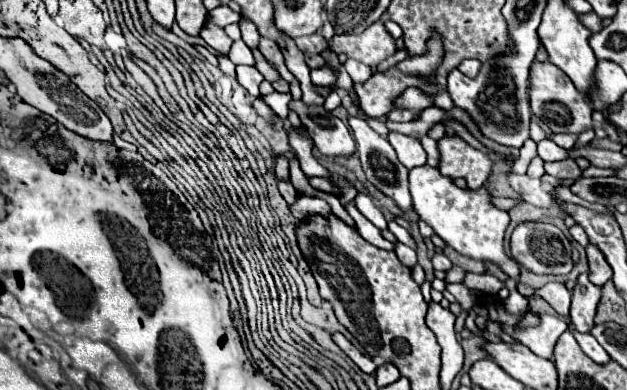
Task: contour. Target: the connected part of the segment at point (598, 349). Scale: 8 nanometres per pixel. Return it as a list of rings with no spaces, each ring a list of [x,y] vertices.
[[[571,327],[571,331],[573,331],[573,335],[577,337],[577,343],[581,345],[581,349],[595,361],[595,363],[607,363],[611,357],[609,357],[609,353],[597,343],[597,339],[593,337],[593,335],[589,335],[589,333],[577,333],[573,327]]]

